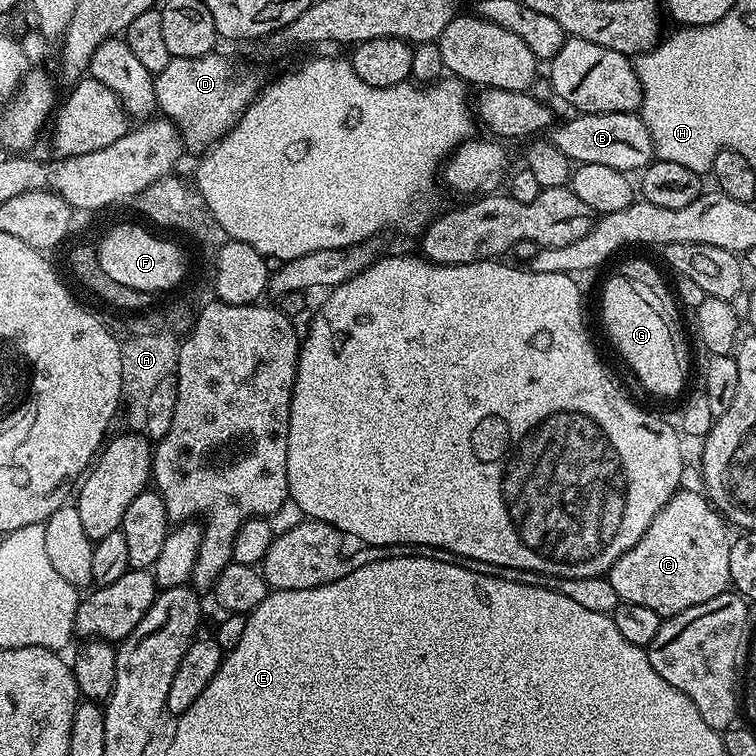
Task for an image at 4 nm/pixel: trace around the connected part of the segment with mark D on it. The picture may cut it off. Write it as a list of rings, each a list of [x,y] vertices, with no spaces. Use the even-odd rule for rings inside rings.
[[[216,55],[198,58],[174,56],[166,70],[154,76],[157,109],[176,125],[184,139],[185,149],[192,151],[193,148],[196,154],[217,144],[262,91],[262,83],[250,69],[239,68],[228,56]]]

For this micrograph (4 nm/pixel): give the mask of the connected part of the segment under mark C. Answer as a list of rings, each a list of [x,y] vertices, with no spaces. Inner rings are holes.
[[[684,491],[673,494],[670,502],[658,510],[642,538],[606,573],[623,603],[647,606],[661,618],[710,602],[710,598],[729,591],[732,583],[729,525],[712,507],[707,495]]]

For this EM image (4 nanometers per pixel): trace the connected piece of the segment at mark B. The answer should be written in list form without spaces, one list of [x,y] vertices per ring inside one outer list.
[[[586,112],[573,117],[565,124],[557,123],[550,132],[550,143],[562,150],[568,160],[576,164],[610,166],[629,174],[639,173],[652,163],[654,149],[643,116],[636,112]]]

